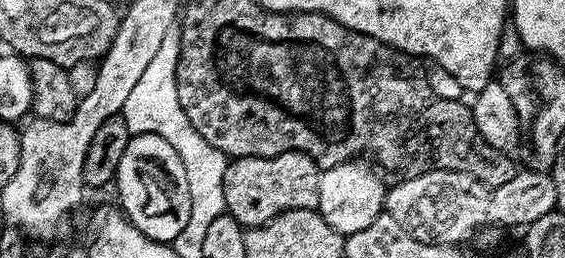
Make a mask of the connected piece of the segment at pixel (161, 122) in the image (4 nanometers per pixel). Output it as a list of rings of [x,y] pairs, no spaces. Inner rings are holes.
[[[172,29],[167,32],[162,45],[156,50],[155,57],[144,70],[144,79],[139,79],[135,89],[127,96],[120,115],[127,121],[130,136],[143,133],[155,133],[179,153],[179,161],[183,161],[183,169],[187,169],[187,189],[191,189],[191,211],[193,215],[209,215],[215,219],[226,214],[225,200],[220,198],[223,193],[223,173],[227,156],[215,145],[211,145],[187,121],[187,113],[183,113],[181,103],[177,100],[177,62],[181,52],[181,32]],[[213,187],[213,195],[205,195]],[[217,207],[217,211],[213,211]]]

